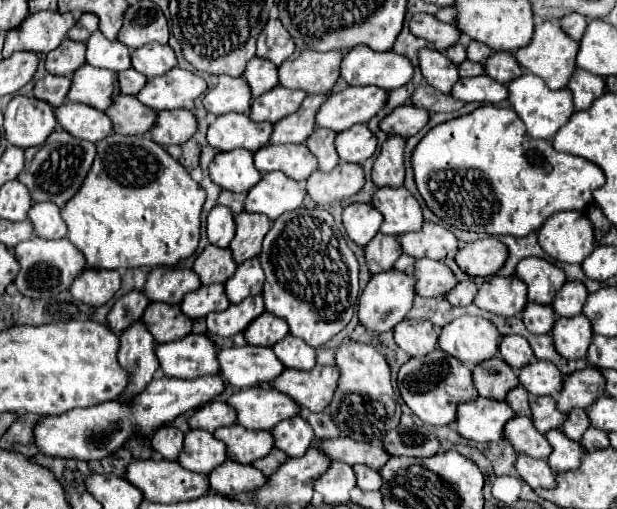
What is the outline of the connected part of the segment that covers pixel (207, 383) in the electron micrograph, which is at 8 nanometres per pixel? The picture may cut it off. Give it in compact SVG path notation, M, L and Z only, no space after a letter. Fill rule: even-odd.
M220 374L216 376L202 376L202 378L194 378L194 380L180 380L180 378L158 378L152 380L148 384L148 388L138 394L134 398L132 404L122 404L120 400L112 400L112 402L104 402L104 404L96 404L96 406L88 406L88 408L78 408L78 410L70 410L64 412L62 416L44 416L38 420L38 424L34 426L34 444L52 458L76 458L76 460L102 460L110 454L114 454L128 438L136 436L136 434L152 434L156 428L170 424L176 416L186 414L190 410L196 410L200 406L204 406L206 402L214 400L218 394L222 394L226 388L224 380L220 378Z

